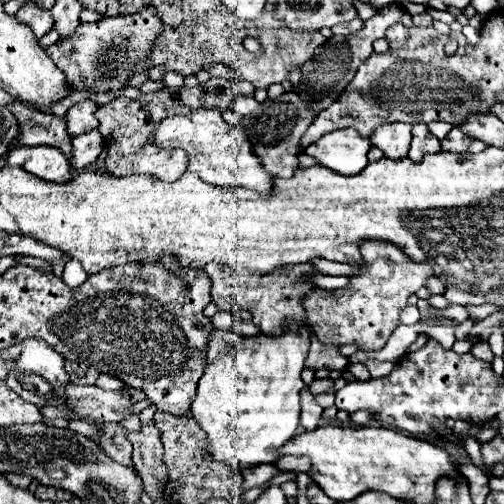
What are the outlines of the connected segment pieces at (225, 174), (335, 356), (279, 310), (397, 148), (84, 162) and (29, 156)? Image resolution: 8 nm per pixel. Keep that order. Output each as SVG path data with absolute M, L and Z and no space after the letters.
M217 108L193 110L187 116L171 116L165 118L151 140L163 148L183 148L189 156L189 172L195 172L203 182L217 186L245 186L257 192L269 194L273 188L275 176L263 168L263 160L253 152L247 142L247 134L239 126L231 126L221 118Z
M311 336L311 348L307 356L307 368L311 370L345 370L347 368L347 356L339 352L339 346L329 346L317 340L317 336Z
M293 264L293 266L279 266L277 270L269 274L259 274L251 276L251 272L243 270L233 270L229 266L205 266L203 272L211 278L211 302L223 310L229 312L231 308L241 308L249 310L253 314L253 324L261 328L263 334L267 336L277 336L283 334L283 330L299 330L297 318L299 314L305 314L301 306L301 298L309 294L309 290L315 290L311 282L299 282L307 274L315 272L313 264Z
M385 124L379 126L371 136L373 146L381 148L389 160L403 160L407 158L409 144L411 144L411 126L409 124Z
M91 130L89 134L81 134L73 138L73 168L85 168L97 160L103 150L103 138L99 130Z
M19 146L7 156L7 164L21 166L23 170L49 182L71 182L73 178L69 160L49 146Z

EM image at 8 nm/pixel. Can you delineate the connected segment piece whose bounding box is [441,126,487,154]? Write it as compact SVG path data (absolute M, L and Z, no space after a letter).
M457 126L451 128L451 132L447 134L447 138L441 142L441 146L443 146L443 150L455 152L455 154L465 154L465 152L475 154L475 152L483 152L483 150L487 148L481 140L469 138L469 136L467 136L461 128L457 128Z

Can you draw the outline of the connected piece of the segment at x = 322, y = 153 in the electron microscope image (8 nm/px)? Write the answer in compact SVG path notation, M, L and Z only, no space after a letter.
M341 128L325 134L319 142L309 144L305 154L337 174L353 176L367 166L369 148L371 142L367 138L361 138L353 128Z

